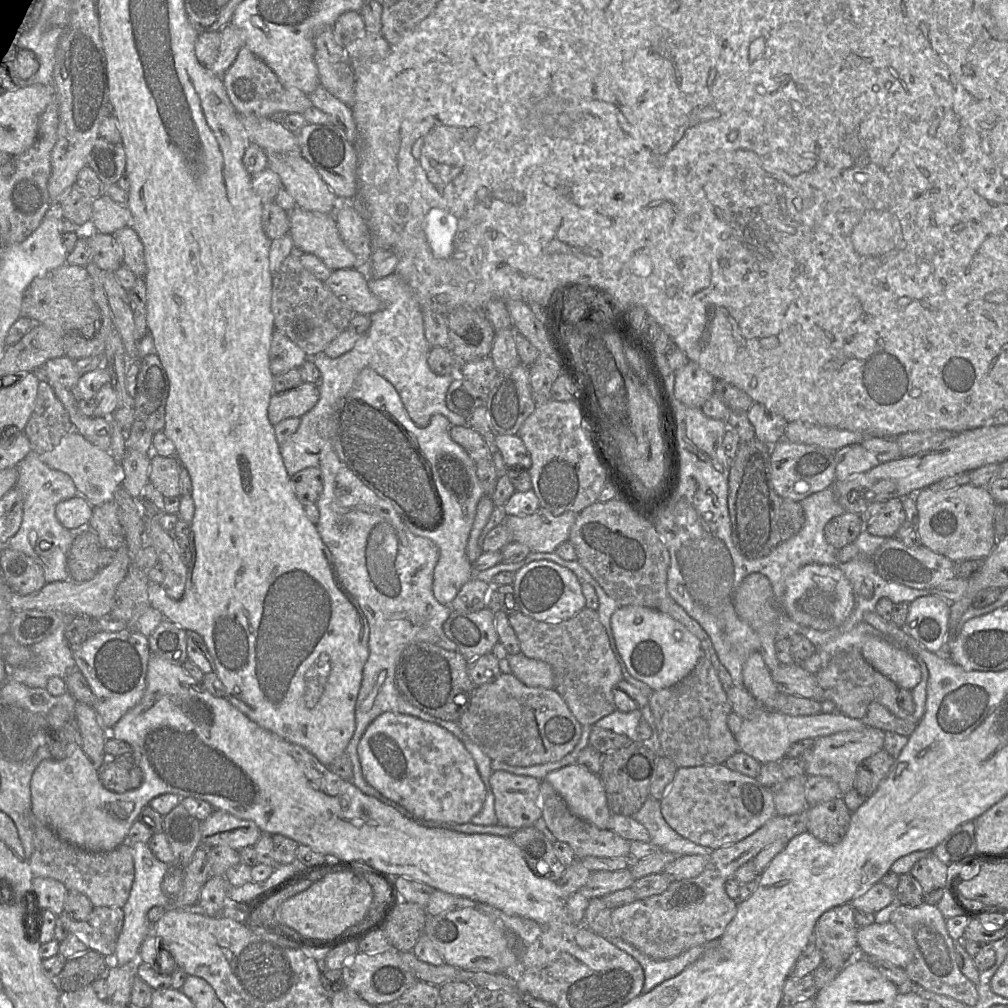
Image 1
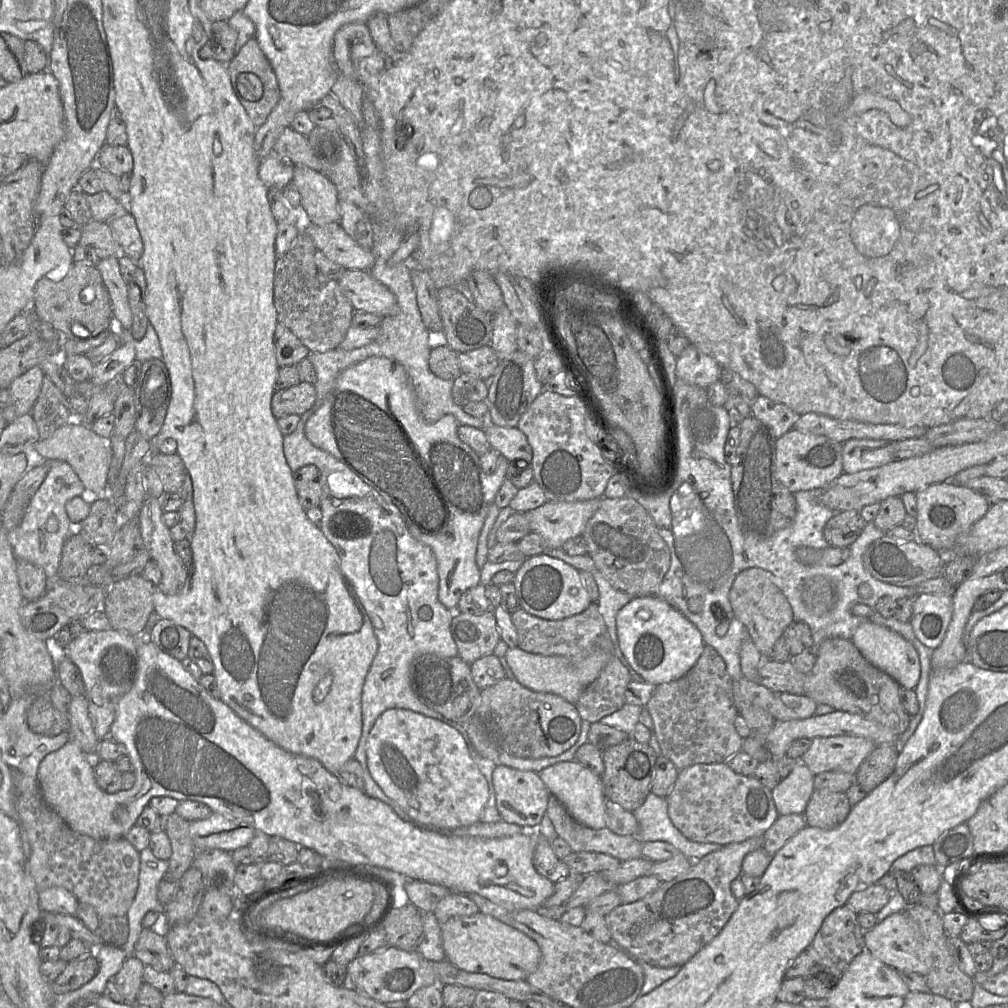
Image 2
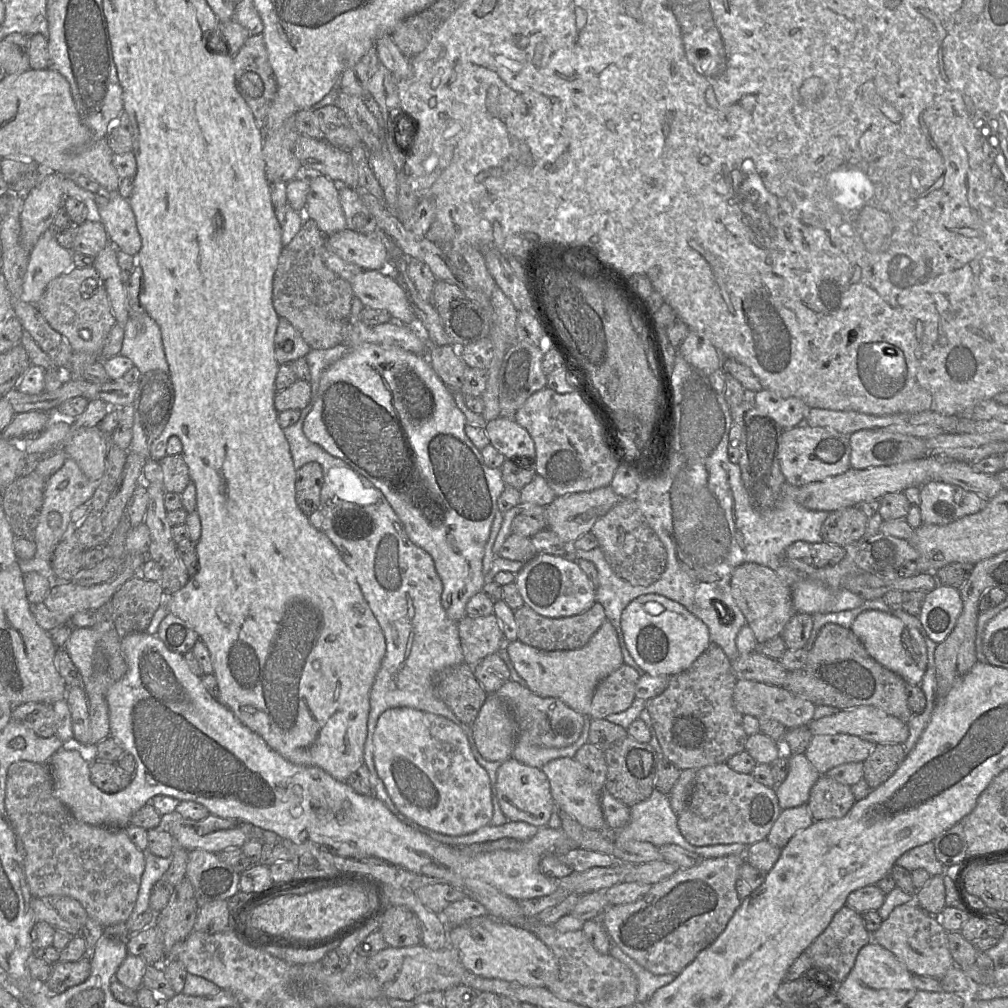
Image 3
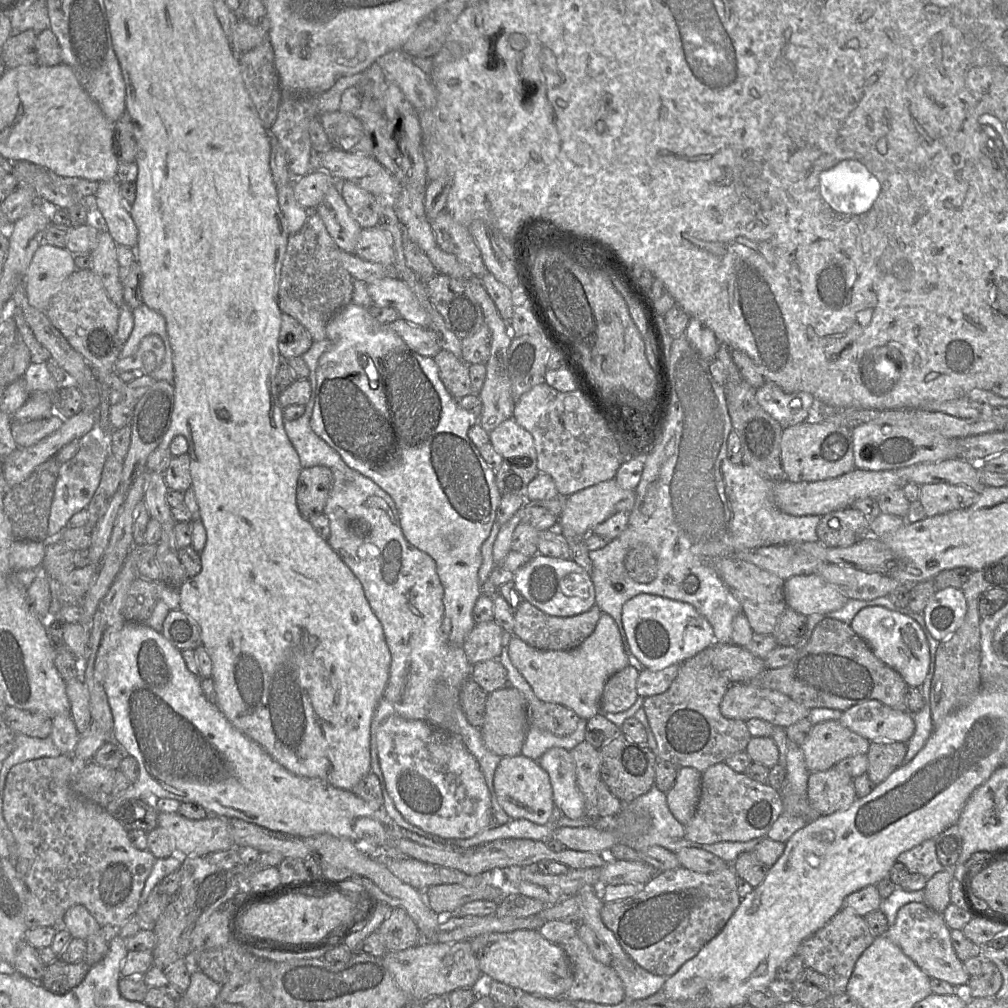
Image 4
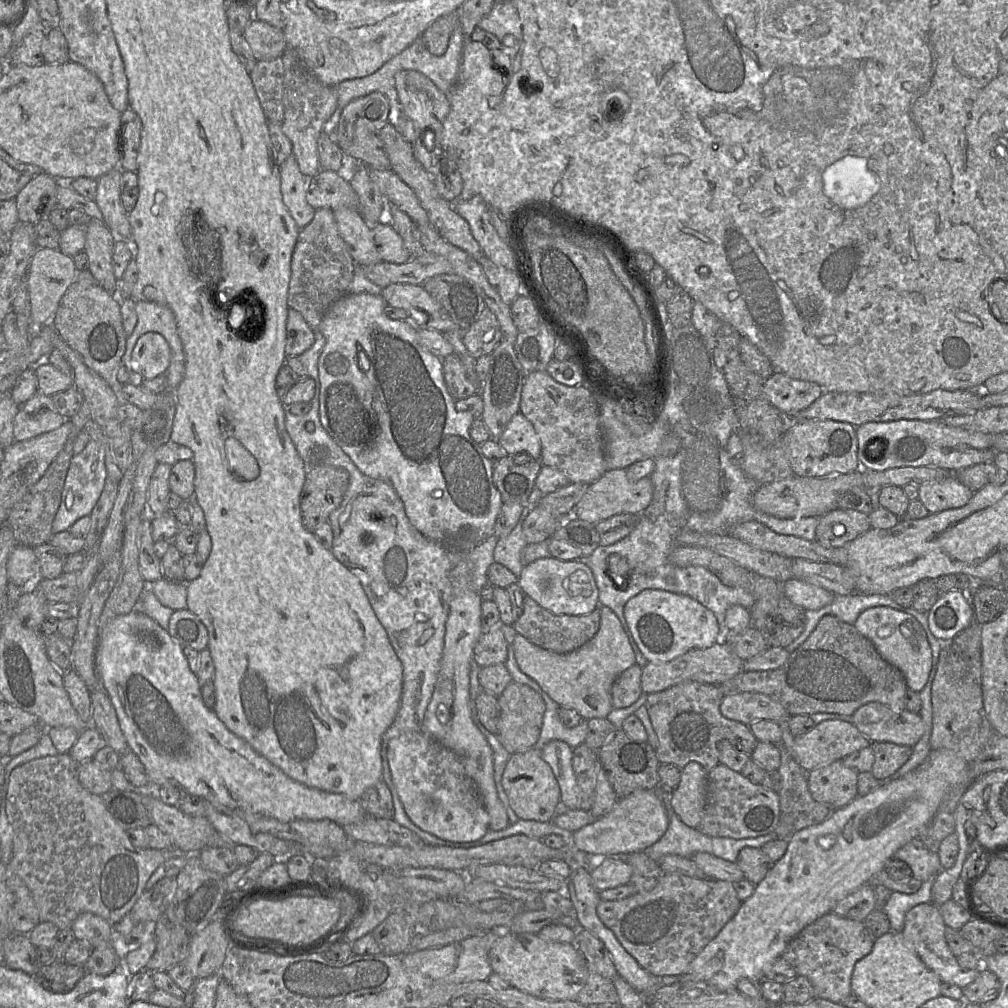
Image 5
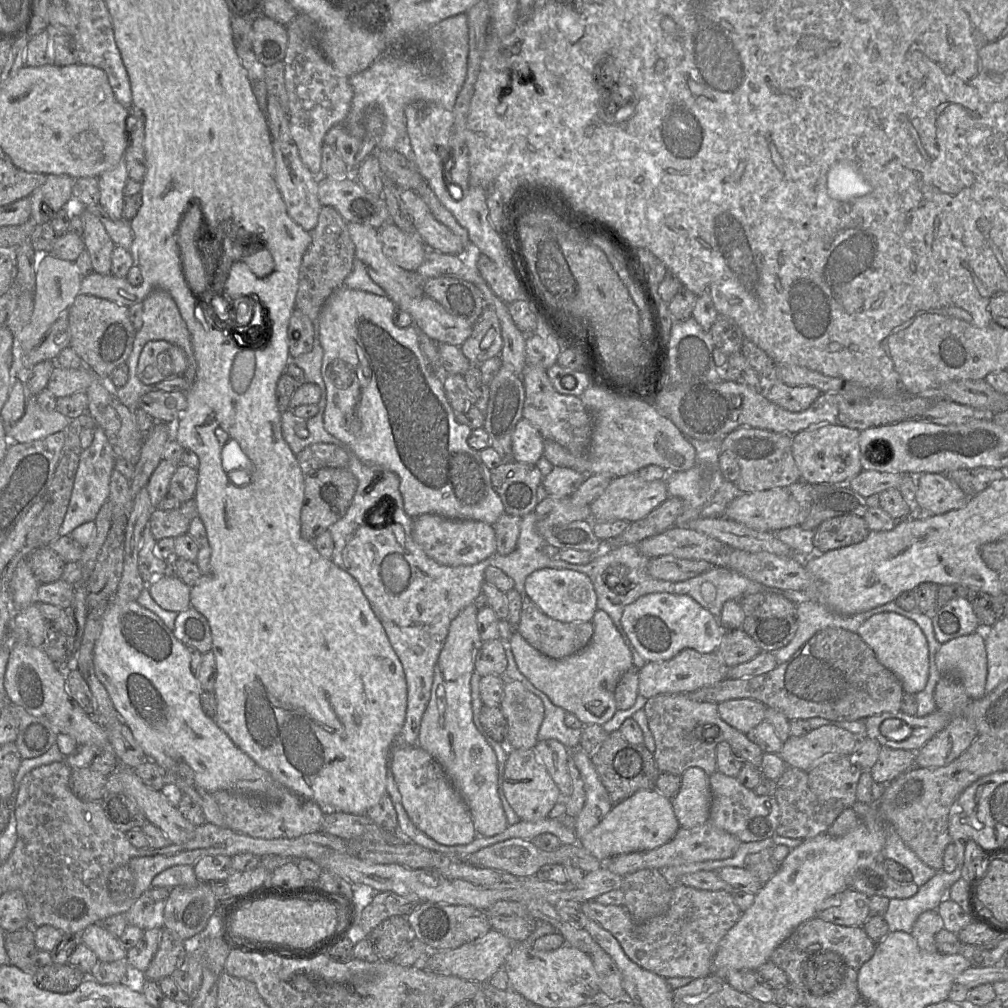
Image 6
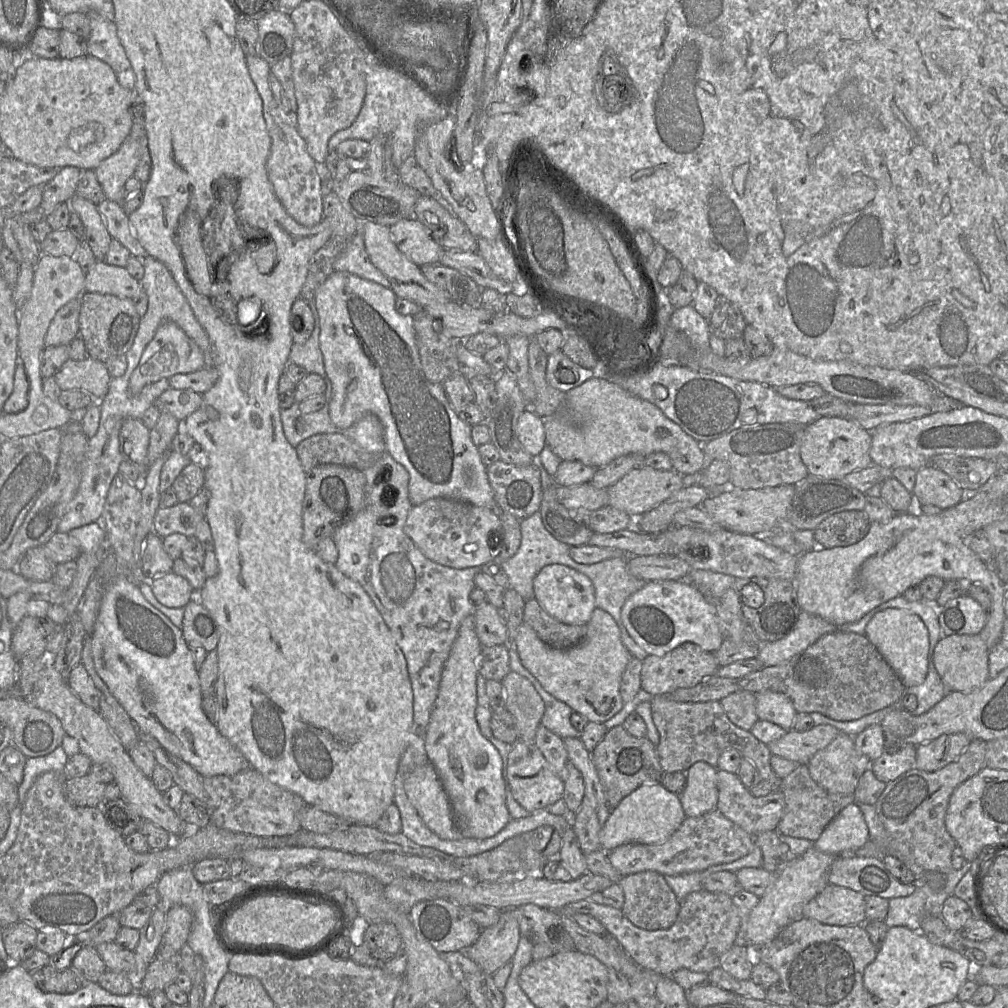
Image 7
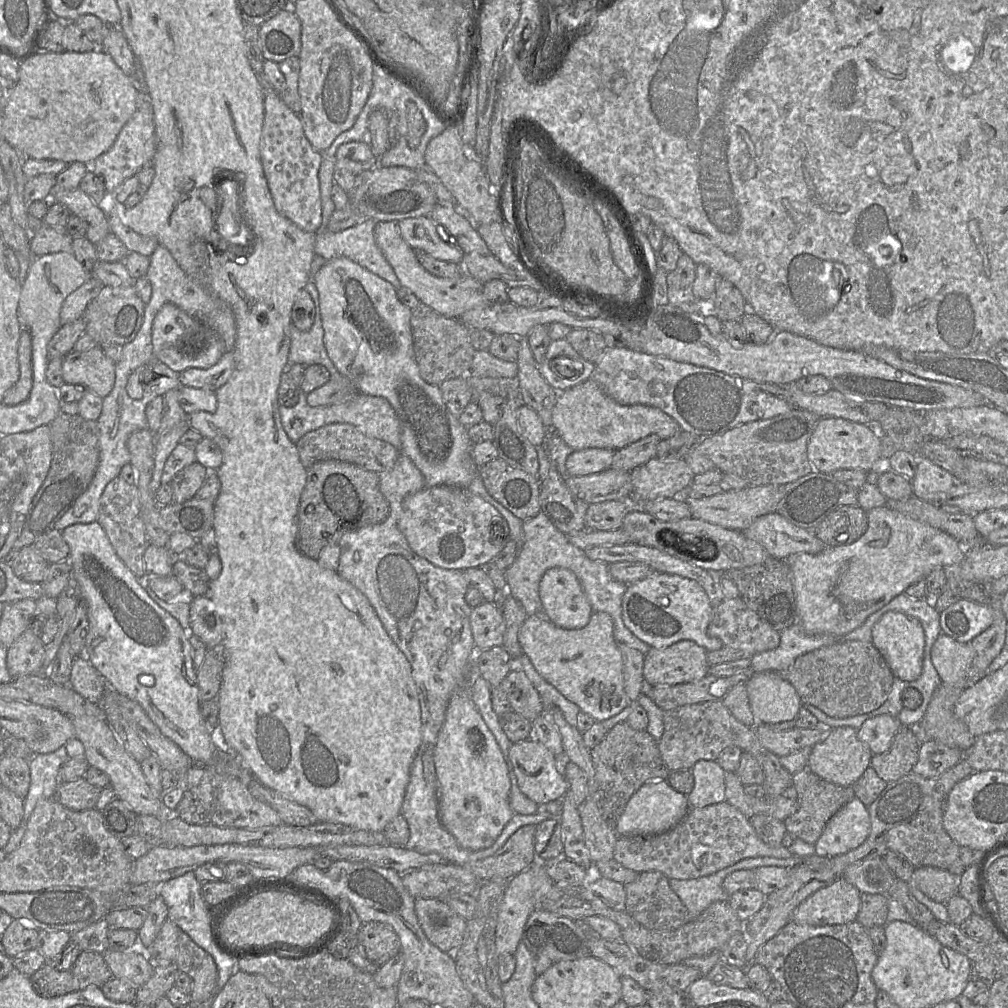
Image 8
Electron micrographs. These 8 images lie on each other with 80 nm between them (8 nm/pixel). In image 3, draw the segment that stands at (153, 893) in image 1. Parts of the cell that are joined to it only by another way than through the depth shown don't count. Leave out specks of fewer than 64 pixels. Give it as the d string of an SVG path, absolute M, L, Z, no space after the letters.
M147 849L143 852L145 856L145 868L141 876L140 888L134 909L127 921L135 921L140 914L149 910L152 887L167 871L172 862L172 855L162 858L152 854Z

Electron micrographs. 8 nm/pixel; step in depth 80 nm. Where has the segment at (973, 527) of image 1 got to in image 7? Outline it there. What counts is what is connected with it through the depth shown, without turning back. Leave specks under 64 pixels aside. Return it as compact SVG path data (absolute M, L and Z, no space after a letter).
M930 464L916 472L912 491L918 505L931 505L946 510L966 498L965 491L941 469Z

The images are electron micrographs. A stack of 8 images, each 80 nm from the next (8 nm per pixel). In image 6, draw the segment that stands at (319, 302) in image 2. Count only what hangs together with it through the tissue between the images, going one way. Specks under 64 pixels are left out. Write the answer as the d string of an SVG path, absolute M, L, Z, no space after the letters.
M332 206L321 207L318 223L310 233L312 240L302 259L295 308L315 321L329 296L344 286L355 260L355 246L349 235L348 222Z

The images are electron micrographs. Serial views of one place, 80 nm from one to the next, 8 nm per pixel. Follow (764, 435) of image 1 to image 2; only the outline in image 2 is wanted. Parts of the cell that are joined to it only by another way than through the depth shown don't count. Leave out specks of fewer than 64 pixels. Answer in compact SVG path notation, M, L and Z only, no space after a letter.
M758 395L750 404L751 414L764 423L779 438L791 430L800 415L788 406Z

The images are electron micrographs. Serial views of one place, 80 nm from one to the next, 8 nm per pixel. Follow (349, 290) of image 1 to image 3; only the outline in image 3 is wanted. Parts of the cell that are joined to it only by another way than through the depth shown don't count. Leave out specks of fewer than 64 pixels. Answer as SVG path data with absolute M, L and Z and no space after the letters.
M363 270L349 282L354 296L364 307L385 310L408 326L416 320L404 288L394 277L378 270Z

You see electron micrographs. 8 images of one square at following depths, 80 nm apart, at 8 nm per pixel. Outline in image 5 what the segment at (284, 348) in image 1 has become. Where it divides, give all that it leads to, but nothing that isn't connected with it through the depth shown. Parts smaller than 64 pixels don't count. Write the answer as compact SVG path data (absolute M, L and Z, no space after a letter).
M289 308L286 322L286 356L298 357L310 349L314 342L314 331L302 314Z

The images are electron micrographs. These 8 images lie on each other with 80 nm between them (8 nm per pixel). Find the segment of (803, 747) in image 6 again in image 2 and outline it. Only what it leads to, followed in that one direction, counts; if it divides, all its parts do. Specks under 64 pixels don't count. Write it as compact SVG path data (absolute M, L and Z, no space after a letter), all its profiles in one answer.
M858 736L816 737L811 740L810 748L801 760L814 774L837 771L855 775L861 762L876 748L876 744L867 738Z

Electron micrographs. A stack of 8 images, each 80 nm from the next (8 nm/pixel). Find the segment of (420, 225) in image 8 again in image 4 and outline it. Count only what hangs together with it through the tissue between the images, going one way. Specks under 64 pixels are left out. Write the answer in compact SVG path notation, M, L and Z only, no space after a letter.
M380 226L362 229L354 254L370 262L392 266L394 262L392 235Z

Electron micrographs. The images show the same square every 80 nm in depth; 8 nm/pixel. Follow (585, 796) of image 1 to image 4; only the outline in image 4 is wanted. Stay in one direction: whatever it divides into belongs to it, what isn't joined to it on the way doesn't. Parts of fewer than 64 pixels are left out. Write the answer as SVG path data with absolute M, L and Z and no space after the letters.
M552 747L538 762L549 775L554 805L571 819L586 816L584 794L577 783L576 764L571 751Z

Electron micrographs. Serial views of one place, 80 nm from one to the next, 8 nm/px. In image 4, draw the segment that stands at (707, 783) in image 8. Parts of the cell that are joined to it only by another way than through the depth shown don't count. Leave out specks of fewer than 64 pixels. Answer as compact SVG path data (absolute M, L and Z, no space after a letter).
M692 767L678 768L673 787L667 792L667 804L673 816L683 825L693 817L699 800L702 773Z

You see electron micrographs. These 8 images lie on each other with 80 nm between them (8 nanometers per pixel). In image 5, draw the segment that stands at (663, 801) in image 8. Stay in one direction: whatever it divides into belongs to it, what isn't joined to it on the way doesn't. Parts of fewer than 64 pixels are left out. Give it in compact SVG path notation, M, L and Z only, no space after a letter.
M638 790L619 798L606 815L573 832L571 844L596 860L644 851L666 832L669 820L657 790Z

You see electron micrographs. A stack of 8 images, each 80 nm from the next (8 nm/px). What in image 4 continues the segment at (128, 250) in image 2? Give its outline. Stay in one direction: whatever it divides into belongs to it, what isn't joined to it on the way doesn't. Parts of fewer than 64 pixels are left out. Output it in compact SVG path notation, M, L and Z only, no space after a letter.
M117 179L101 181L96 191L96 204L104 225L115 243L135 249L138 242L138 230L124 203Z

